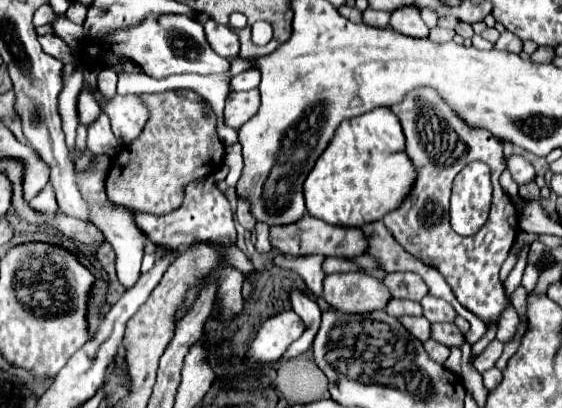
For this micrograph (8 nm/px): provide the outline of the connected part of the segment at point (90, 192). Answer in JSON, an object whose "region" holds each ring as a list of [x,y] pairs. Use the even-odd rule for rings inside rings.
{"region":[[[96,157],[98,159],[98,165],[94,165],[88,173],[84,175],[76,175],[76,181],[78,181],[78,187],[86,199],[86,203],[90,205],[90,213],[92,213],[92,221],[96,223],[96,227],[104,233],[104,239],[106,243],[110,243],[114,247],[114,253],[116,253],[116,273],[118,273],[118,281],[122,283],[124,289],[130,289],[138,277],[140,277],[140,263],[142,263],[142,255],[144,255],[144,243],[148,241],[144,237],[144,233],[134,225],[134,217],[130,211],[124,211],[126,207],[122,205],[116,205],[116,203],[110,203],[106,193],[104,193],[104,175],[106,169],[110,167],[110,161],[108,157]]]}

